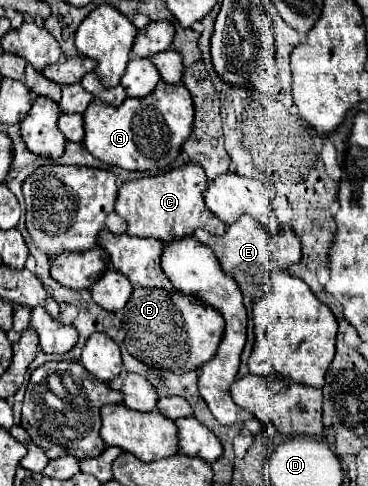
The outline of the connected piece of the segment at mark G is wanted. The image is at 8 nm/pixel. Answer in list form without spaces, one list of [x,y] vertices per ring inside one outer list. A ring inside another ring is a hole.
[[[135,57],[135,59],[129,61],[129,65],[127,65],[127,69],[125,69],[125,75],[121,77],[121,85],[125,87],[129,99],[125,99],[125,103],[119,105],[119,107],[111,107],[111,105],[107,105],[107,103],[103,103],[103,101],[99,101],[99,99],[93,99],[91,107],[87,107],[87,111],[85,111],[85,115],[83,115],[83,119],[85,119],[85,139],[83,139],[83,143],[85,143],[85,147],[89,149],[89,153],[95,155],[95,159],[99,159],[99,161],[103,161],[103,163],[109,163],[109,165],[117,165],[117,167],[121,167],[121,169],[129,169],[129,171],[161,171],[161,169],[165,169],[171,161],[175,161],[175,157],[181,153],[181,145],[185,143],[187,135],[191,135],[191,127],[193,127],[193,101],[191,101],[189,91],[187,91],[183,85],[169,85],[169,83],[163,83],[163,81],[159,83],[159,81],[161,81],[161,75],[159,75],[159,71],[155,69],[155,65],[151,63],[151,59]],[[157,83],[159,83],[159,99],[155,99],[153,95],[149,95],[149,93],[157,87]]]

